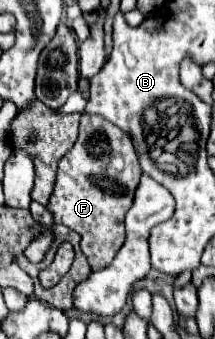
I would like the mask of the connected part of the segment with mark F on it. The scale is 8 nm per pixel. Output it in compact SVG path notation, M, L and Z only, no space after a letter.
M83 113L77 143L59 161L57 181L47 211L53 215L55 223L81 235L81 251L93 271L105 269L121 249L125 241L123 219L133 205L141 175L131 137L107 119Z

